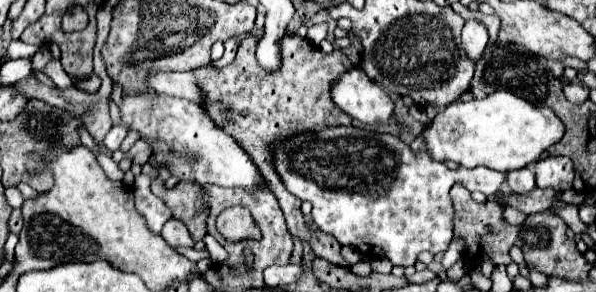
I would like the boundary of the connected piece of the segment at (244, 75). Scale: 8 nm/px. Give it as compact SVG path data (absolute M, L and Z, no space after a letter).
M251 34L243 38L235 60L223 68L215 68L213 64L207 64L203 68L193 70L199 80L199 88L203 90L205 96L203 108L207 108L207 116L215 122L217 128L227 132L231 138L235 138L239 146L243 146L243 150L247 150L247 154L259 168L267 188L279 200L289 232L301 240L307 240L319 258L345 266L345 262L339 256L341 244L335 242L333 236L323 232L311 232L305 228L301 214L301 200L295 198L291 192L287 192L283 180L275 172L273 146L283 138L291 138L295 134L321 132L325 128L351 124L351 118L333 102L331 86L341 74L351 70L353 64L337 48L331 54L323 54L309 40L297 34L287 34L281 42L281 54L283 54L281 68L275 74L267 74L255 62L255 42L257 38Z

